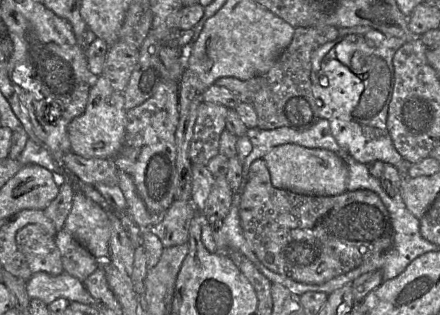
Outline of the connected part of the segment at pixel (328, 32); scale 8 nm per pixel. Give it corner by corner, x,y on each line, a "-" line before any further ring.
329,25
295,27
290,44
267,73
248,80
221,77
214,85
225,87
241,102
252,106
257,115
258,129
289,127
305,131
320,119
310,80
311,55
320,46
334,41
338,34
339,29

